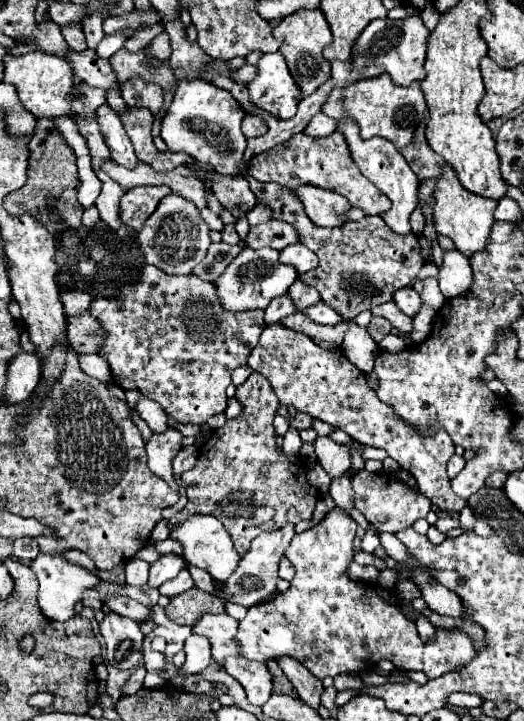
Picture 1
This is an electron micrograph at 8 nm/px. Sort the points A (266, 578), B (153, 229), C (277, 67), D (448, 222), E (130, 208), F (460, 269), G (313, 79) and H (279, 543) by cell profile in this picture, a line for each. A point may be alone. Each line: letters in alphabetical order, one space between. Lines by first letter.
A H
B
C
D
E
F
G

